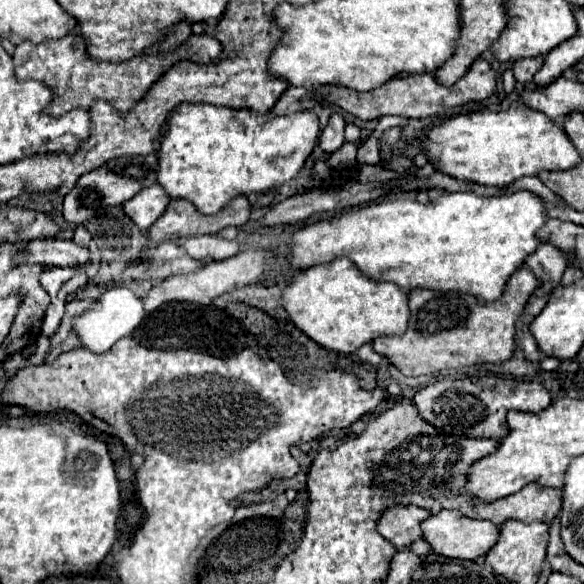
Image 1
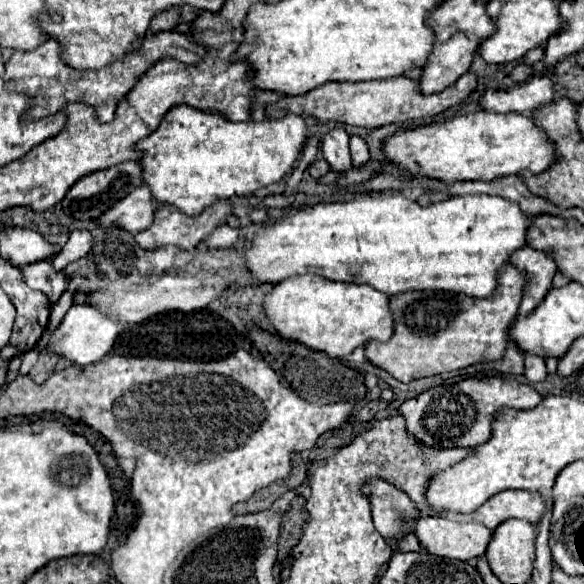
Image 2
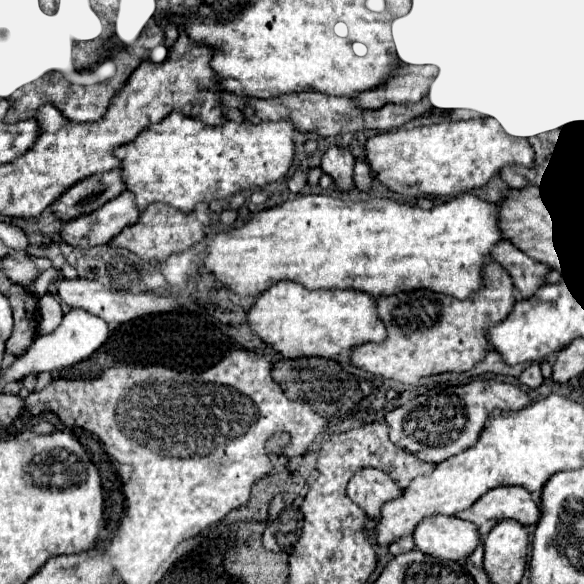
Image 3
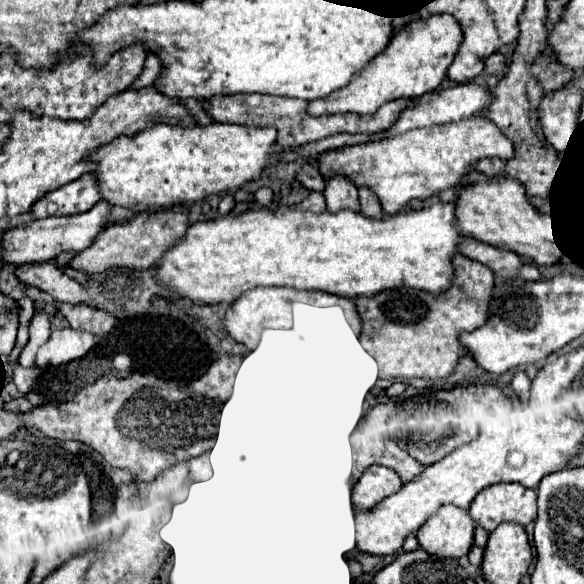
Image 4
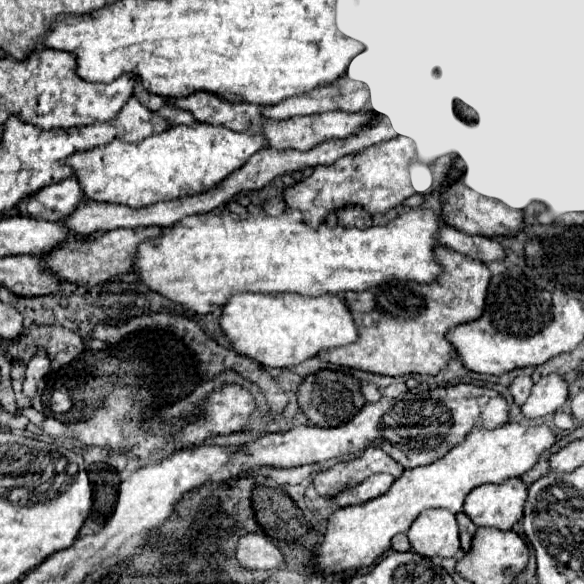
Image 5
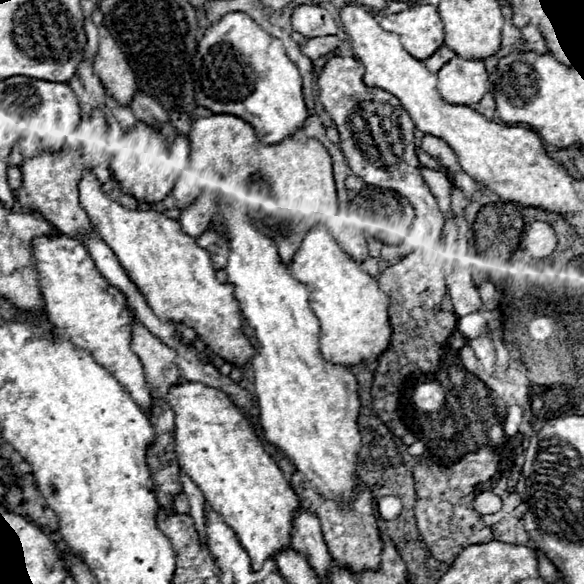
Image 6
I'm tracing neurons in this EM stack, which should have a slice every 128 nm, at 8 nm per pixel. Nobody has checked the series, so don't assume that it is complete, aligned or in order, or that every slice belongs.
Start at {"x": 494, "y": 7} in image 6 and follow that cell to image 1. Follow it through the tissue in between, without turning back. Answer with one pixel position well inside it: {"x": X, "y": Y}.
{"x": 522, "y": 547}

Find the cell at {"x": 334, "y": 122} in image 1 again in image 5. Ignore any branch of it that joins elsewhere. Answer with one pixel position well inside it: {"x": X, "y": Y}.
{"x": 347, "y": 217}

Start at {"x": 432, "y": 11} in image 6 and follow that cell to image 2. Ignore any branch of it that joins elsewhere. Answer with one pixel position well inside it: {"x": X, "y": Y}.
{"x": 512, "y": 504}

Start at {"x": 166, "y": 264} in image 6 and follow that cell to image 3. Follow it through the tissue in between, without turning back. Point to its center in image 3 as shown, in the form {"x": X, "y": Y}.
{"x": 453, "y": 157}

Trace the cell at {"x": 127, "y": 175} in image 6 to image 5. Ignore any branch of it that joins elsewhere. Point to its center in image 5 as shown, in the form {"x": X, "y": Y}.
{"x": 485, "y": 202}

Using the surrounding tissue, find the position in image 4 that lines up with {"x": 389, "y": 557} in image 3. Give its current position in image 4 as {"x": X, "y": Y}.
{"x": 395, "y": 556}

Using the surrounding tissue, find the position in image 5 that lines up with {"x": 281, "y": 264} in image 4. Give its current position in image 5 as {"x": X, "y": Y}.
{"x": 287, "y": 263}

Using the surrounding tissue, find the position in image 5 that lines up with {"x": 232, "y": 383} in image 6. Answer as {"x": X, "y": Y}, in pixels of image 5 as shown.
{"x": 230, "y": 200}

